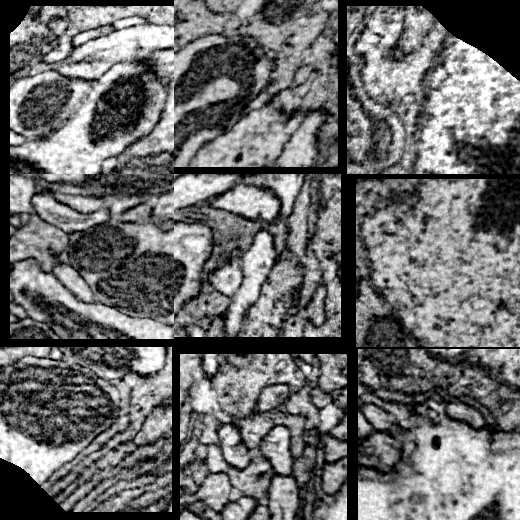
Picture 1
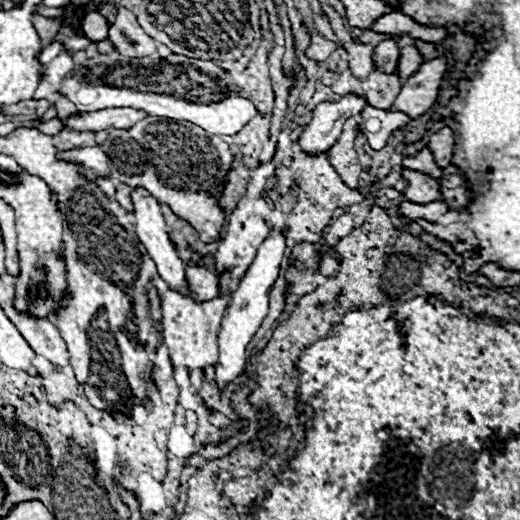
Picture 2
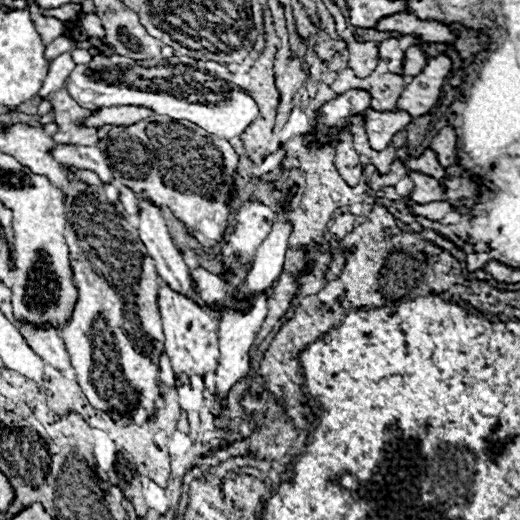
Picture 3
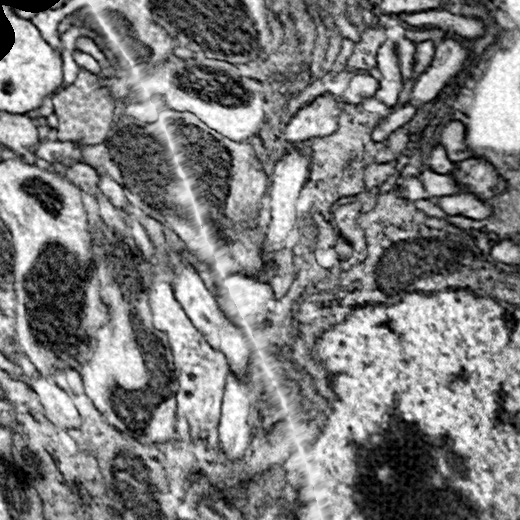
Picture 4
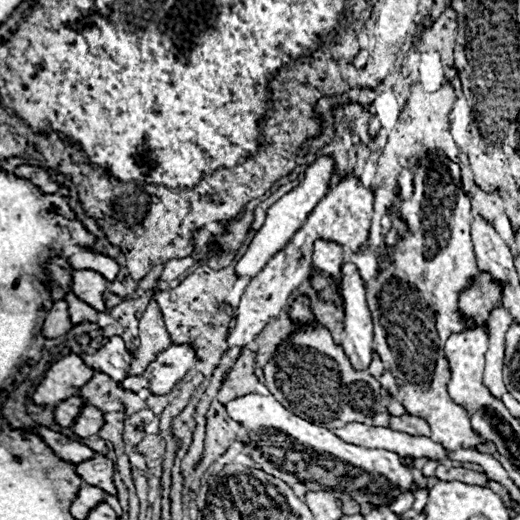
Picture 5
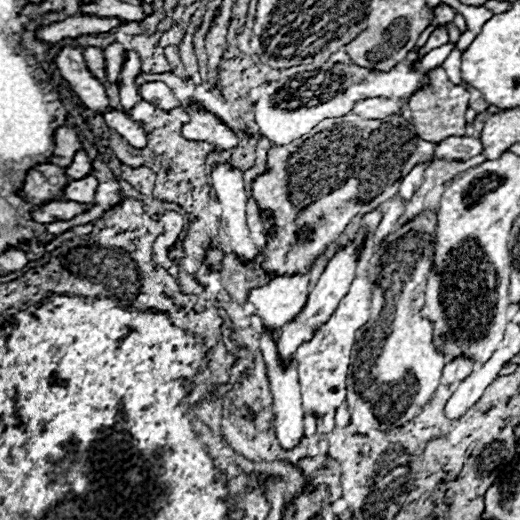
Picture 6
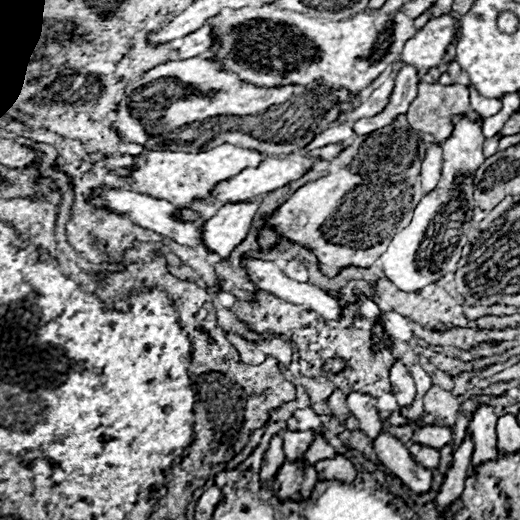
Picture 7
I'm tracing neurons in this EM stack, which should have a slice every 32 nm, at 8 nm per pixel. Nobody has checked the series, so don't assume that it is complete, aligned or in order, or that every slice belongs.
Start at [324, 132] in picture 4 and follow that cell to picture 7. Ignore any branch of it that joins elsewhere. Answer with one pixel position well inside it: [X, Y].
[369, 309]

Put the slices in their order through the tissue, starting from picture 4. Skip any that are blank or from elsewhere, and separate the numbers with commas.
4, 6, 7, 1, 3, 2, 5

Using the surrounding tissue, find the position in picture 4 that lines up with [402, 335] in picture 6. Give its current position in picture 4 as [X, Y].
[120, 340]

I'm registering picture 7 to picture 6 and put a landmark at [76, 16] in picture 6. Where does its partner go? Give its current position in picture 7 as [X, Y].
[465, 486]

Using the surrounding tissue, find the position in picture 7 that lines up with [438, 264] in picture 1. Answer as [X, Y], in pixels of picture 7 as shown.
[128, 367]

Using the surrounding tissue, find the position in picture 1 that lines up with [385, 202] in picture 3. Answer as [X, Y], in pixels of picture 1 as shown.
[324, 391]

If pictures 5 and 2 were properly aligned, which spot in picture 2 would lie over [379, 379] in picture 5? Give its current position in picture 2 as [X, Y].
[113, 178]

